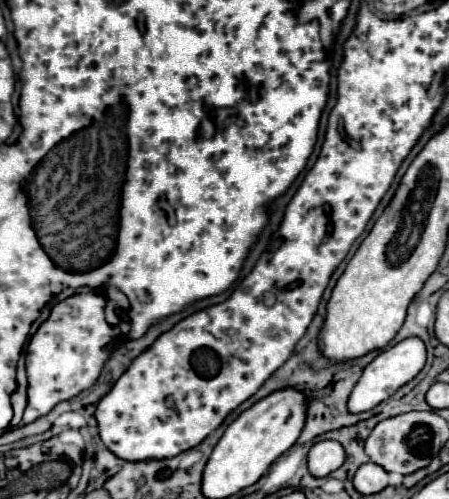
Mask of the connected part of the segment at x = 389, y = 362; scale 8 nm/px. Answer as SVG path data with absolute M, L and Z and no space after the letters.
M407 337L403 341L399 341L397 345L381 351L365 369L361 379L357 381L357 385L351 391L349 397L349 411L351 413L361 413L361 411L369 411L375 405L379 405L381 401L385 401L387 397L391 397L399 387L403 387L405 383L409 383L421 369L425 367L425 343L419 337Z

